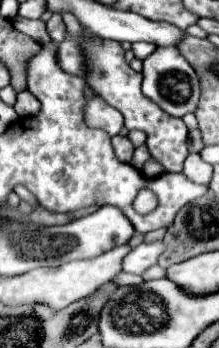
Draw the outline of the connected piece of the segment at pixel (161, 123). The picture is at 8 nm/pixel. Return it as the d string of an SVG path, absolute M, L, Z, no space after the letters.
M85 30L83 36L79 38L79 46L85 54L85 82L91 88L93 94L103 98L105 104L117 108L123 118L125 118L125 128L127 130L143 130L147 134L147 148L151 156L163 164L167 172L181 172L183 162L187 158L187 126L181 118L167 116L153 100L143 96L141 92L141 74L135 72L127 62L125 54L119 42L113 40L101 40L95 42L91 40L91 34Z

